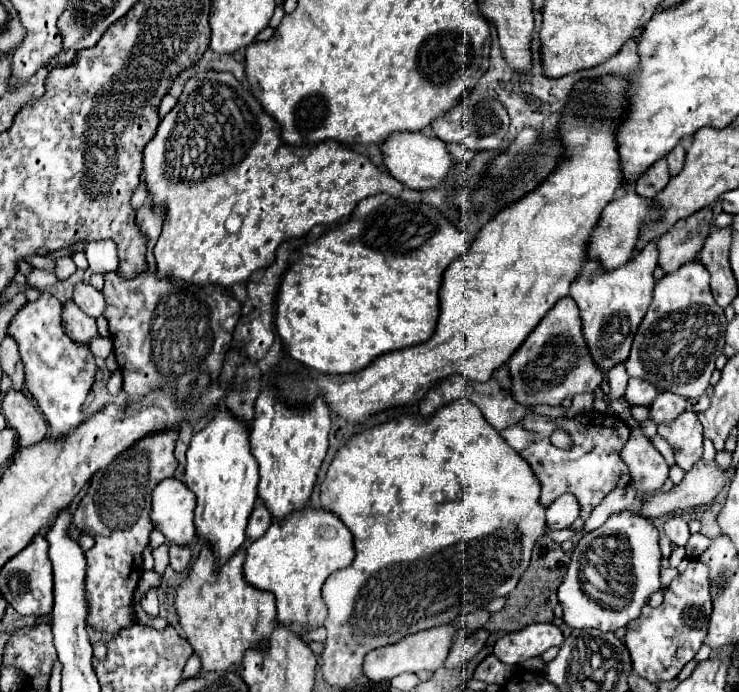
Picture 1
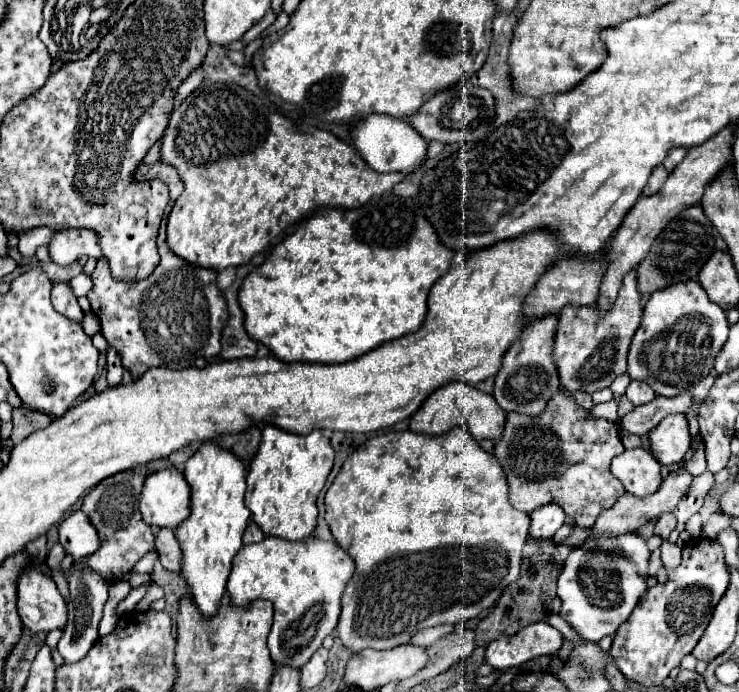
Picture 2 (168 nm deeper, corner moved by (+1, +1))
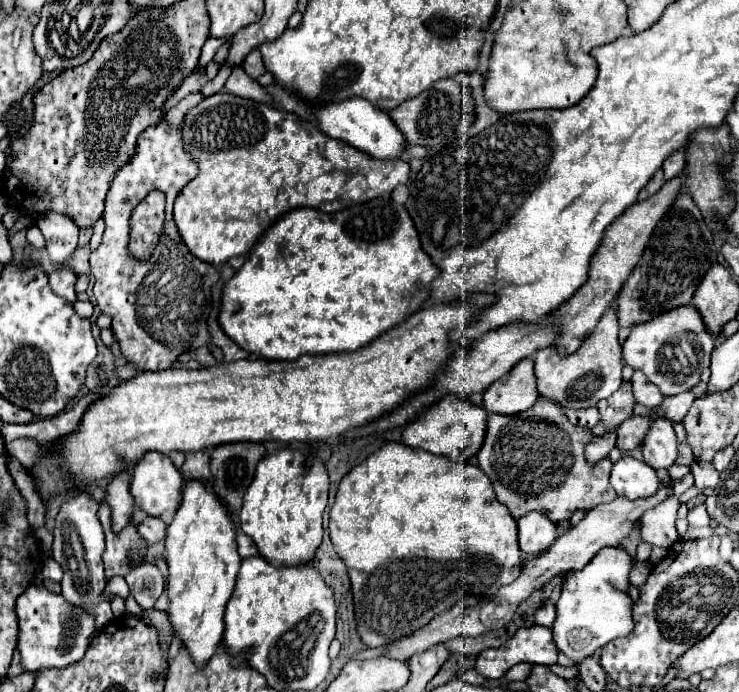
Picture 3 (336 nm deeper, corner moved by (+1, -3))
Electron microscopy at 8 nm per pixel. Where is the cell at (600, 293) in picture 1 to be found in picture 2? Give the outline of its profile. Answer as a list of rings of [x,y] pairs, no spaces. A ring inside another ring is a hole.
[[[630,271],[624,277],[618,297],[614,305],[604,313],[604,317],[598,317],[596,307],[564,307],[564,311],[558,315],[554,339],[554,359],[562,389],[570,393],[584,391],[592,395],[594,391],[610,387],[618,375],[626,373],[628,347],[640,325],[640,319],[642,297],[636,287],[636,271]]]

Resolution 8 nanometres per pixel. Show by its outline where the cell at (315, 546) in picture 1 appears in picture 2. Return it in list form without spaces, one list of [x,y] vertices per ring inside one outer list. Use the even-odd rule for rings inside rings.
[[[314,535],[304,541],[266,537],[260,543],[244,545],[236,553],[226,591],[236,607],[250,607],[256,599],[272,601],[274,625],[268,637],[270,657],[276,667],[302,669],[322,647],[322,641],[336,629],[340,597],[352,573],[354,561],[336,543],[322,541]]]

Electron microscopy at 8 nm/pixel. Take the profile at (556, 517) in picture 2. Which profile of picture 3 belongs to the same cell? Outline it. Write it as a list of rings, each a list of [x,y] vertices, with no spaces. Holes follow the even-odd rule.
[[[532,511],[518,519],[518,543],[524,553],[538,555],[556,541],[556,523],[540,511]]]

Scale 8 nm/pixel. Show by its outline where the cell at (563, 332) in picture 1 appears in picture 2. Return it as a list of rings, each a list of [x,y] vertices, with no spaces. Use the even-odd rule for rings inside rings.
[[[552,315],[528,323],[528,327],[520,333],[520,339],[516,339],[516,343],[508,347],[508,353],[504,353],[504,363],[500,365],[500,371],[494,379],[492,397],[506,413],[516,411],[522,415],[540,415],[546,407],[546,401],[558,391],[560,381],[552,357],[552,339],[556,323],[558,319]]]

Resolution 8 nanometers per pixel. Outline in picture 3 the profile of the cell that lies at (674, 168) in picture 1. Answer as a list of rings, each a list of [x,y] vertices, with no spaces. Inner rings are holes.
[[[684,151],[672,153],[672,155],[664,161],[664,165],[662,165],[662,169],[664,169],[664,179],[668,181],[668,179],[676,177],[678,173],[684,171],[684,167],[686,167],[686,155],[684,155]]]

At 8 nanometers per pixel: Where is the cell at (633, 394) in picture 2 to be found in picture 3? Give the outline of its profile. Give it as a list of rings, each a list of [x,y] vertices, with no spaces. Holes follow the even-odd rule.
[[[634,371],[634,375],[632,375],[632,389],[634,389],[636,403],[646,405],[646,407],[656,407],[664,399],[664,395],[660,395],[660,389],[656,389],[652,383],[648,383],[648,379],[644,379],[644,373],[640,373],[640,371]]]

